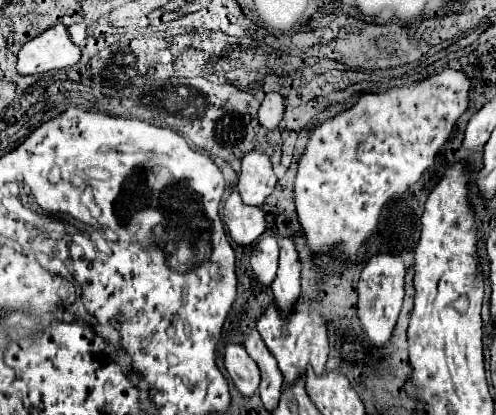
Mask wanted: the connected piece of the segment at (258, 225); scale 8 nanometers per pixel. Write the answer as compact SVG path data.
M237 191L229 195L223 207L223 221L231 239L241 247L251 247L265 233L265 213L259 207L245 205Z

